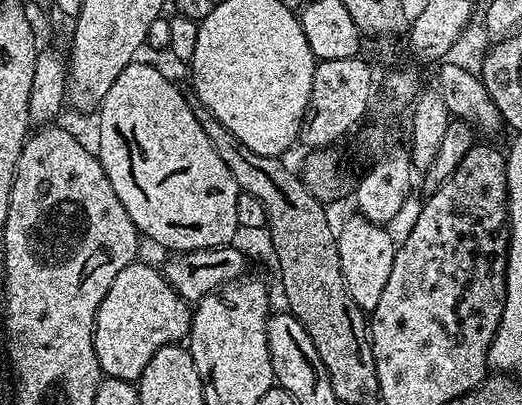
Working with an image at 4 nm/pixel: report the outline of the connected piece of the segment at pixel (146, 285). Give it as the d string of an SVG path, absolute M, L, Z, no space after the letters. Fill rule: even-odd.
M136 262L125 266L109 294L101 298L101 306L95 319L95 349L99 371L113 380L138 381L149 358L161 350L161 346L178 344L188 339L191 330L192 309L169 286L158 267Z

